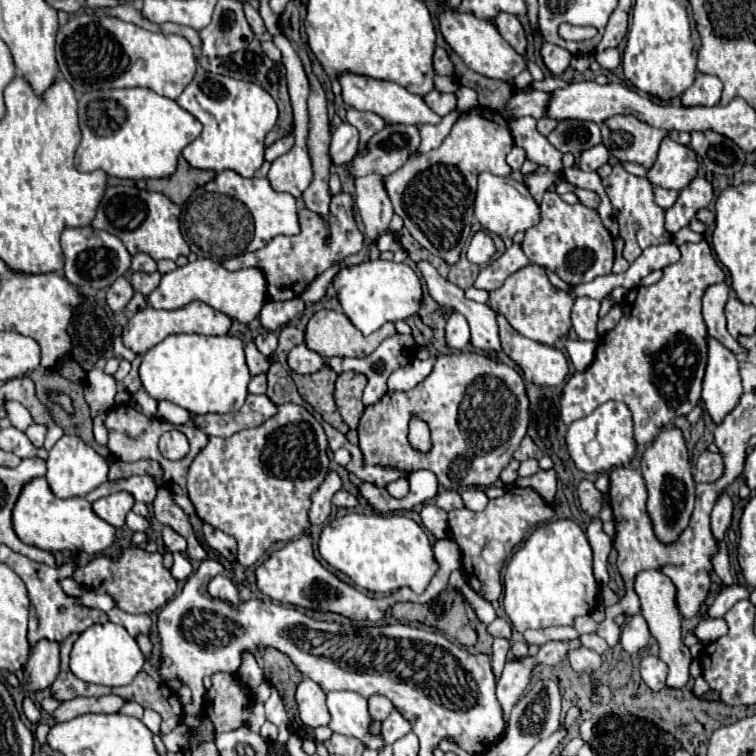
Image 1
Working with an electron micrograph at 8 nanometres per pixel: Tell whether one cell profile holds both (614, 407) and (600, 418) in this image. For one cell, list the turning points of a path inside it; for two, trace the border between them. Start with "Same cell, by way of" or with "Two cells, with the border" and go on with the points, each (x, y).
Same cell, by way of (607, 414)

